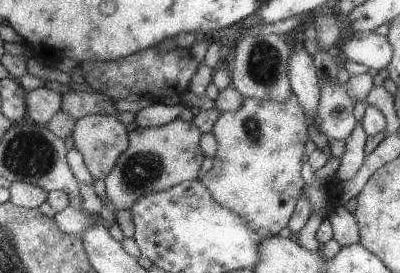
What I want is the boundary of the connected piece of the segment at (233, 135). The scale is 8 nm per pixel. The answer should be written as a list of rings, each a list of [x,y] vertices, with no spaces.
[[[291,92],[283,102],[244,98],[235,112],[222,112],[213,125],[217,152],[213,166],[199,180],[222,207],[247,219],[262,239],[287,226],[303,190],[303,148],[307,142],[304,106]]]

